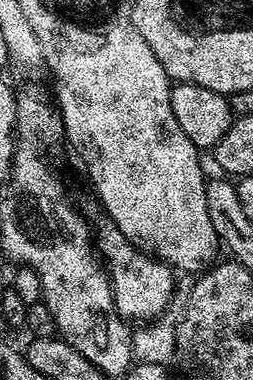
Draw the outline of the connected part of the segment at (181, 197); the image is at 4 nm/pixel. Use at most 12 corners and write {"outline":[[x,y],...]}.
{"outline":[[30,17],[64,140],[136,249],[218,260],[207,175],[132,24]]}

